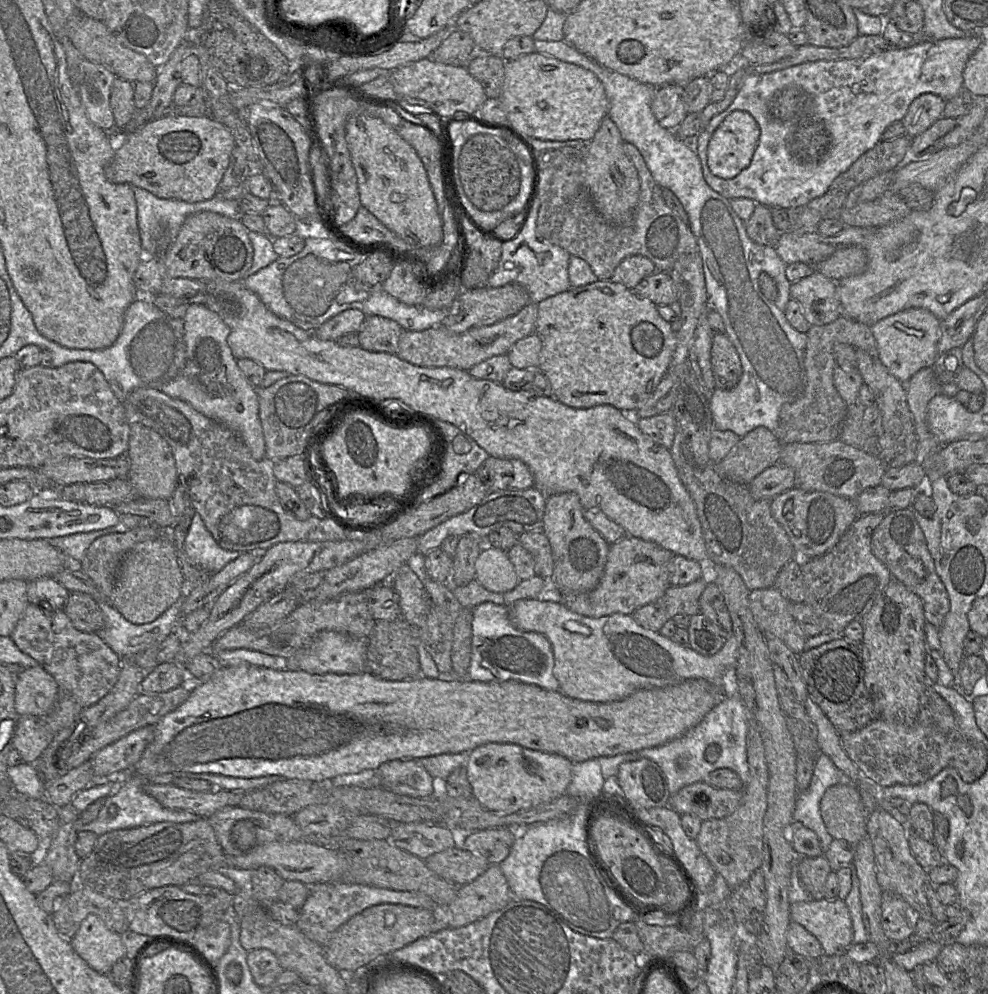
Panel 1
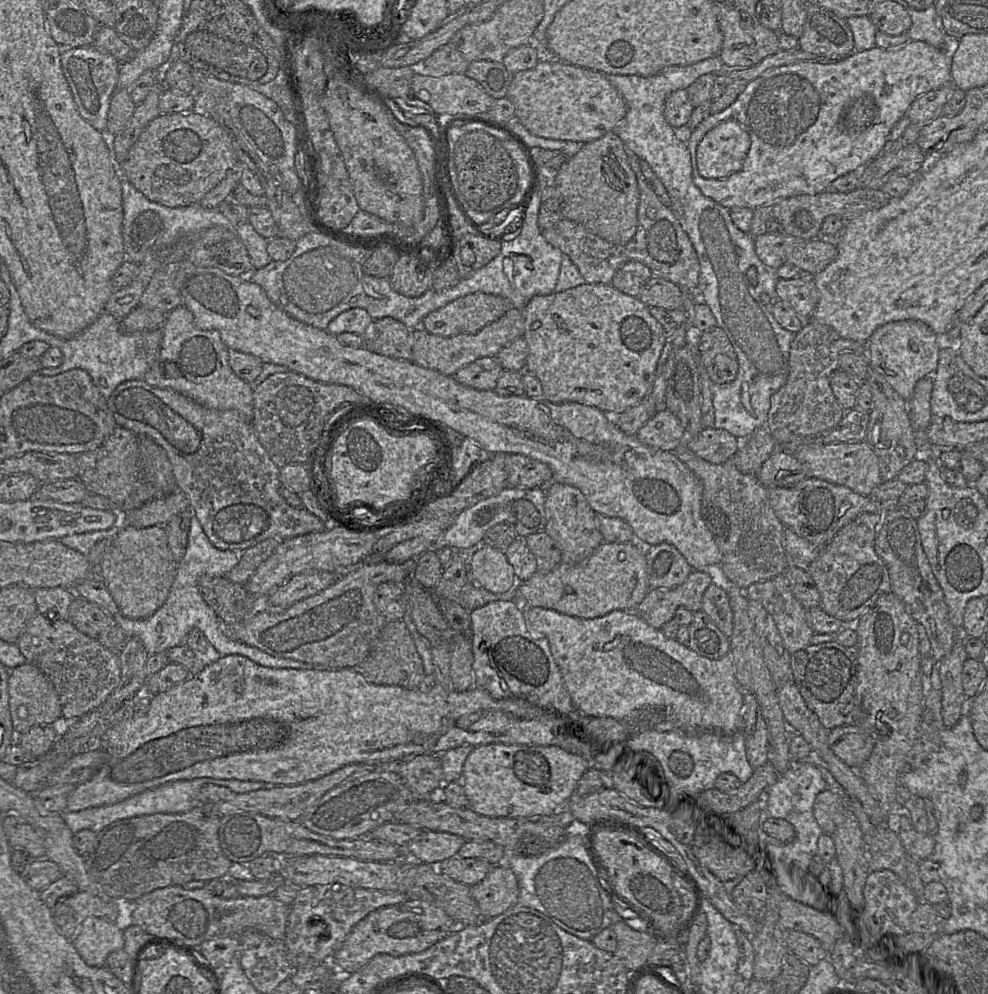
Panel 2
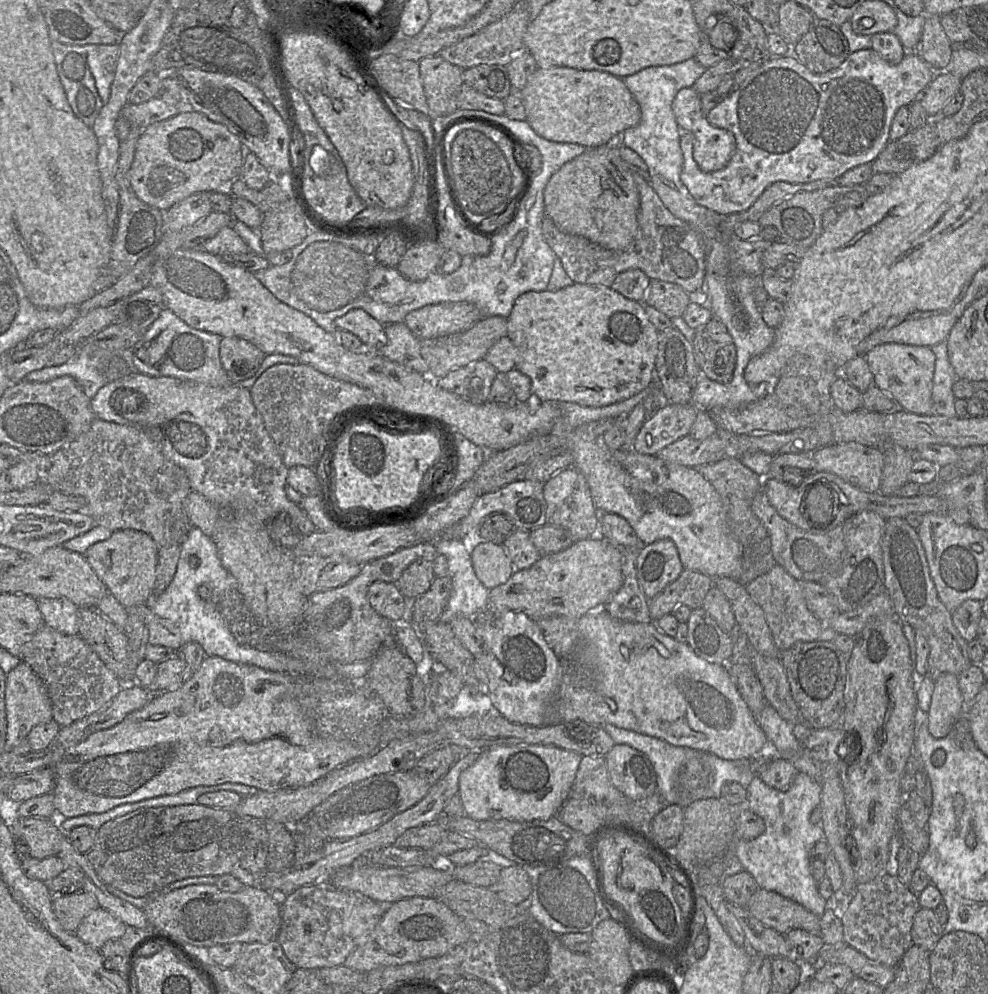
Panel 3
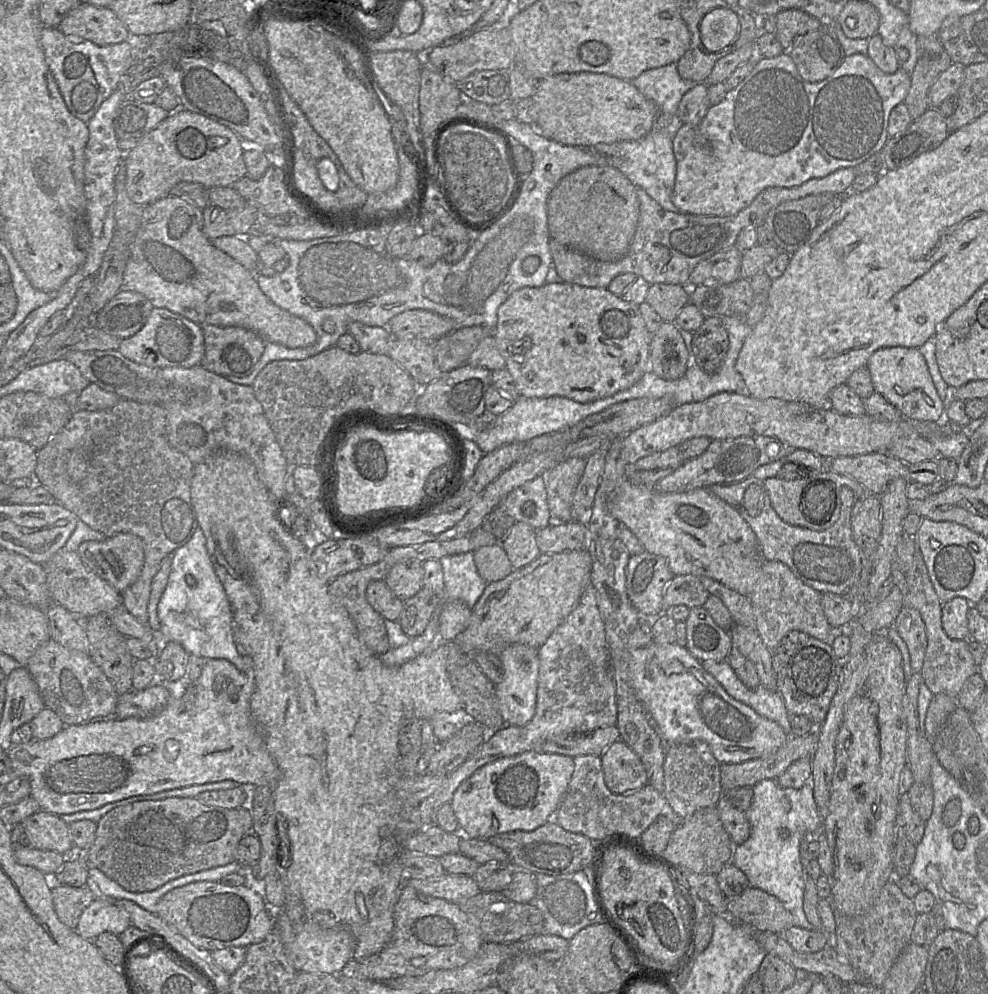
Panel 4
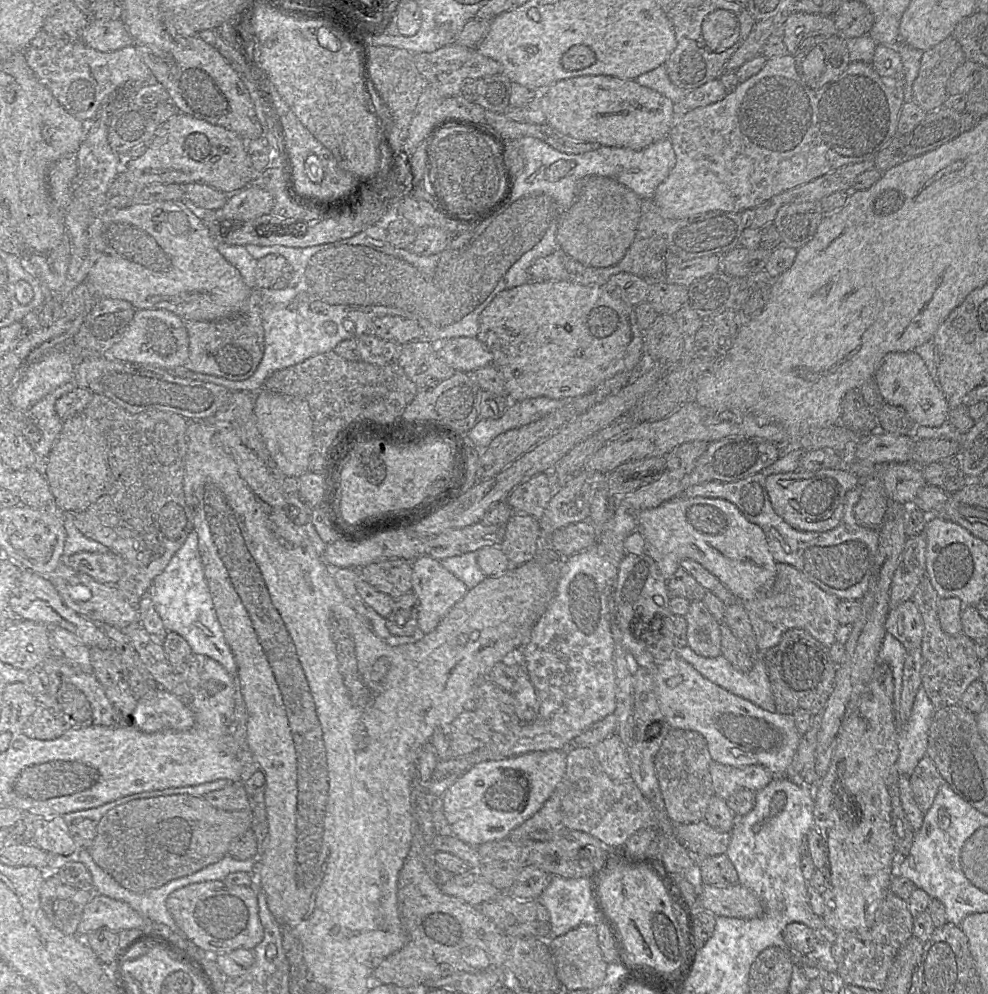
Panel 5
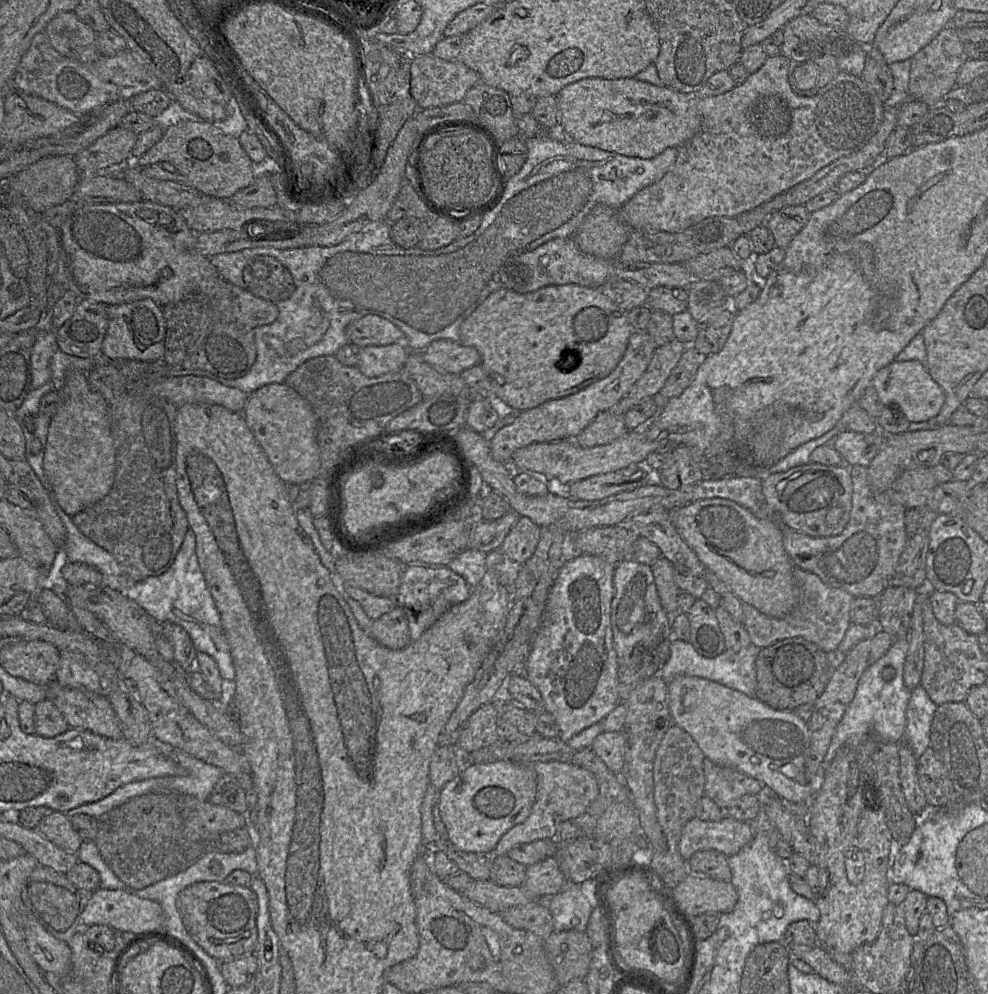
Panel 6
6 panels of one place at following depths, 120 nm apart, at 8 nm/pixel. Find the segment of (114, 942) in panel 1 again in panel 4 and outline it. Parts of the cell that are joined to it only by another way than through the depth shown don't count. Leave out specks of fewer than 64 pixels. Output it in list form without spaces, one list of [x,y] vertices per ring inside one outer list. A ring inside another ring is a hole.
[[[95,898],[81,913],[76,931],[84,939],[93,941],[103,932],[116,936],[124,932],[131,921],[128,914],[118,907],[115,900]]]

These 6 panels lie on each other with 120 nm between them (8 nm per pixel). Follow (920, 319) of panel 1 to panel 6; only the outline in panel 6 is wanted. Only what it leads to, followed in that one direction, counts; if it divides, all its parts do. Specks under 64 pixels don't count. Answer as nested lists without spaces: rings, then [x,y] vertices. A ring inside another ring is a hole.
[[[894,360],[876,373],[872,386],[884,406],[898,406],[910,422],[925,422],[935,418],[945,402],[943,388],[918,360]]]

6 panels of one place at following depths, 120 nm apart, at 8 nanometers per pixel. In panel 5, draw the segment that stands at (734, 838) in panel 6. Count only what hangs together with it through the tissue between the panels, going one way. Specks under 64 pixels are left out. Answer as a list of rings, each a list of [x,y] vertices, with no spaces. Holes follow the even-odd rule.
[[[704,820],[674,824],[674,835],[684,848],[701,857],[725,854],[731,840],[730,832],[718,831]]]

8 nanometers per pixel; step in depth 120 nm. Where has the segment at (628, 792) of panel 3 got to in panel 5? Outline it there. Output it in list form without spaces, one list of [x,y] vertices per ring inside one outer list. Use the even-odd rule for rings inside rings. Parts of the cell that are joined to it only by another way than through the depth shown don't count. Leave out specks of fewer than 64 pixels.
[[[616,733],[596,744],[593,751],[603,770],[612,780],[631,780],[628,758]]]

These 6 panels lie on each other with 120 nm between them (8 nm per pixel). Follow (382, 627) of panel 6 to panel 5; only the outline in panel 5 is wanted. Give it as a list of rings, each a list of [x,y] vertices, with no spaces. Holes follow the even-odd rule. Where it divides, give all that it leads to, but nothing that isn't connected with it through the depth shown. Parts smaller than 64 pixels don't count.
[[[410,591],[395,599],[394,607],[386,618],[386,627],[394,637],[413,636],[418,632],[419,601]]]

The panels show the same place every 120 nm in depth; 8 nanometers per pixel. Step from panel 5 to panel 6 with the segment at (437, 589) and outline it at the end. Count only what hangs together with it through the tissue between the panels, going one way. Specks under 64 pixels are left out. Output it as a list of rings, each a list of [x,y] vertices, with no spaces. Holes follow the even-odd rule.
[[[404,566],[395,602],[405,611],[411,641],[419,639],[445,612],[467,600],[470,594],[471,587],[448,566]]]

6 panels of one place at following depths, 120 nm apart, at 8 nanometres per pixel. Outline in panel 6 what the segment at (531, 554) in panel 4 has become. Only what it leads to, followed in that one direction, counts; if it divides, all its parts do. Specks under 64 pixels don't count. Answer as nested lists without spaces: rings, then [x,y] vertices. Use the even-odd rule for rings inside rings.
[[[520,516],[505,537],[500,550],[510,560],[522,565],[534,554],[541,528],[529,518]]]

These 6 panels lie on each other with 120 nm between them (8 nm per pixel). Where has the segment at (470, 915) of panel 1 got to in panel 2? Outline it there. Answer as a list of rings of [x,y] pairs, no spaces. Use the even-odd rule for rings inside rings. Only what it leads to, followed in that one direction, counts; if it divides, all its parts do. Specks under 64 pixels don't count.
[[[493,865],[482,881],[470,888],[484,919],[495,918],[518,903],[518,880],[508,867]]]

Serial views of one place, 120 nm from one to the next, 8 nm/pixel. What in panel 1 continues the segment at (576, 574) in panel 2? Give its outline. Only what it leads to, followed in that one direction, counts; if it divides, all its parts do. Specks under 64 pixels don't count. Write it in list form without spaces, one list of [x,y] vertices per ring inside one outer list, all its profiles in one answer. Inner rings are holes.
[[[626,535],[610,545],[603,575],[591,591],[562,594],[561,603],[571,611],[591,618],[614,613],[632,615],[638,608],[662,597],[671,586],[669,562],[674,554],[661,546]]]

